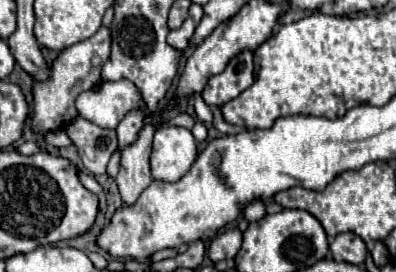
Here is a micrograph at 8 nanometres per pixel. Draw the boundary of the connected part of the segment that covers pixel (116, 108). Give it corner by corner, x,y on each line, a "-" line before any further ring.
130,80
102,82
98,90
84,90
76,98
78,114
100,128
116,128
122,116
140,106
140,92

